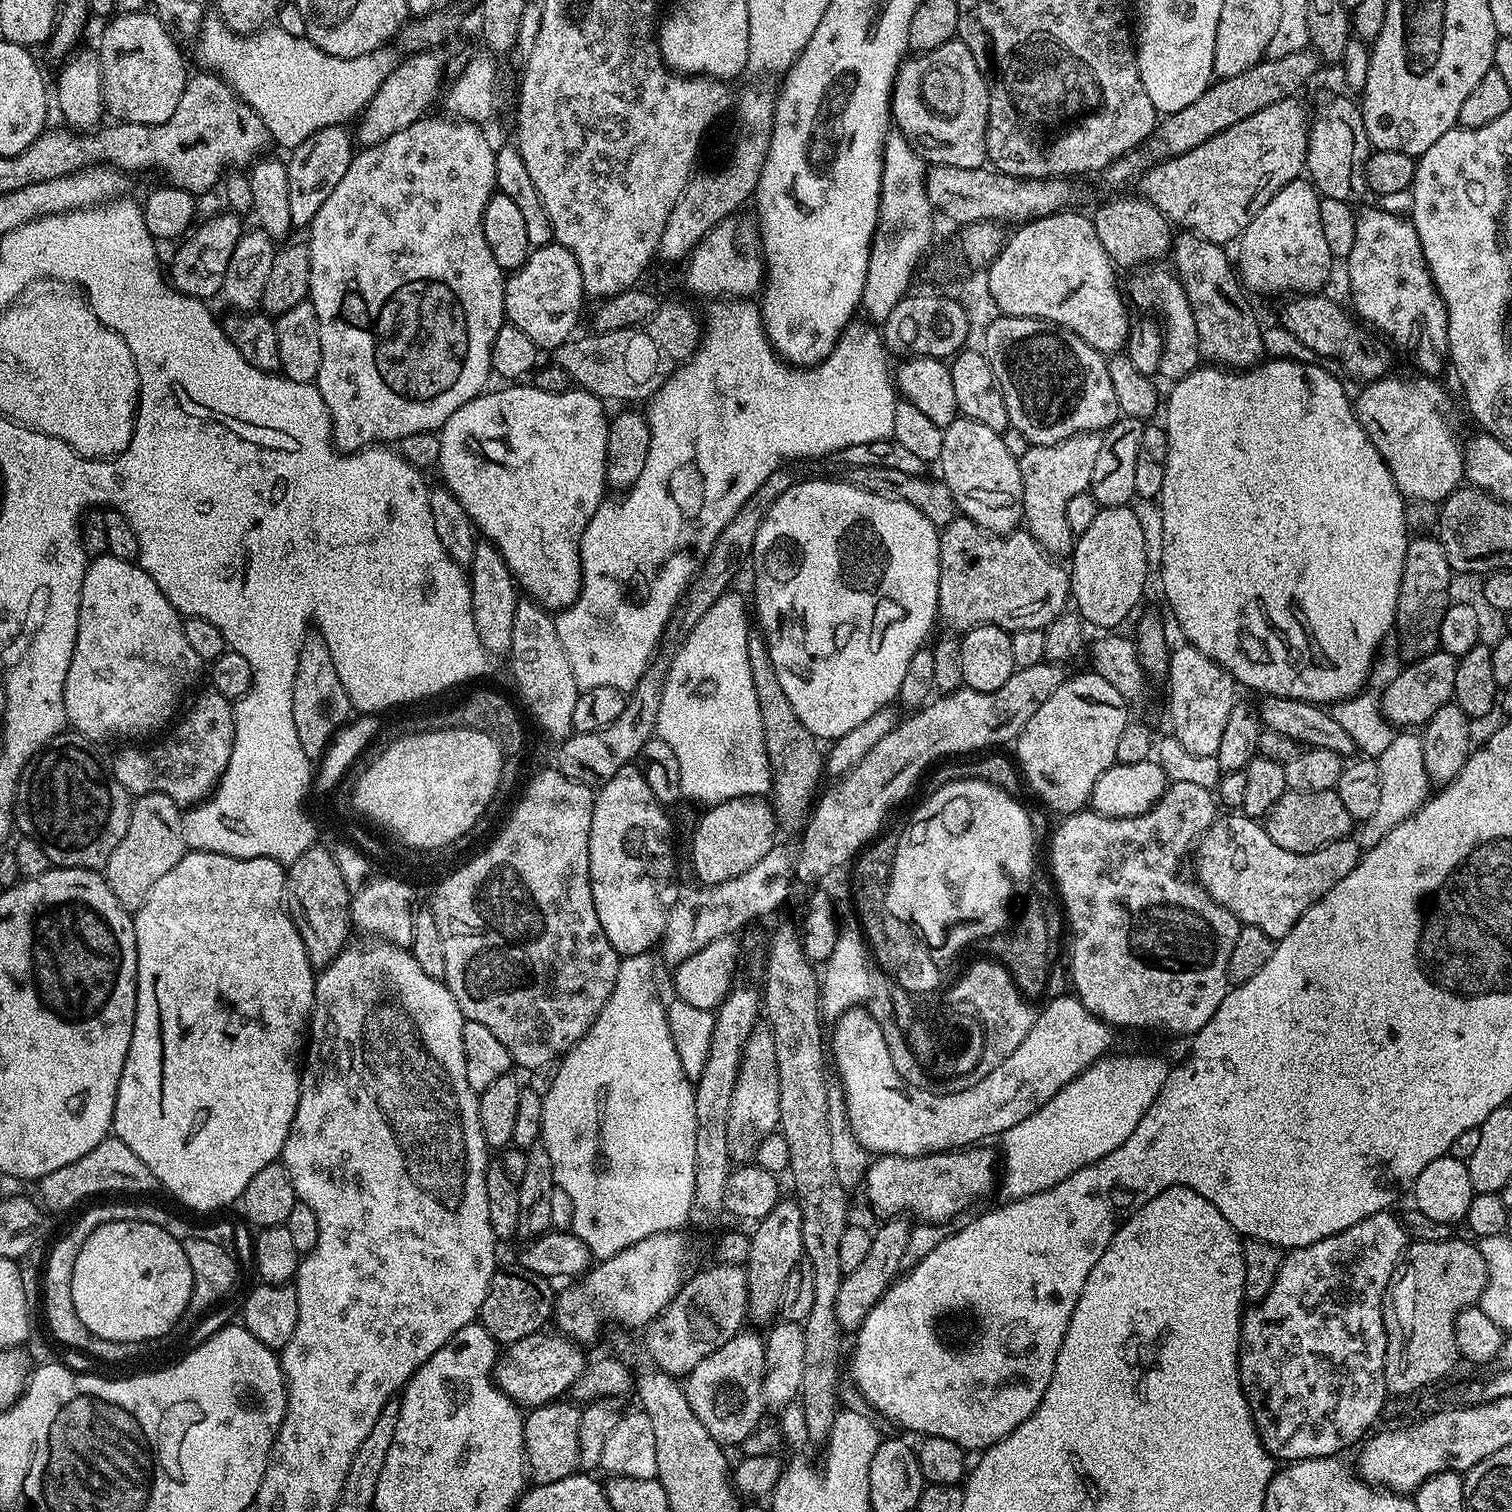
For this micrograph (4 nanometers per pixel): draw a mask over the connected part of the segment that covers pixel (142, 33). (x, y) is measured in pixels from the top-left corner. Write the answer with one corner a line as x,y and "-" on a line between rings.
151,11
125,12
116,14
107,21
104,33
100,36
101,78
103,80
103,107
111,119
125,124
166,124
178,110
178,102
184,93
186,71
180,56
176,53
176,46
172,42
174,36
163,22

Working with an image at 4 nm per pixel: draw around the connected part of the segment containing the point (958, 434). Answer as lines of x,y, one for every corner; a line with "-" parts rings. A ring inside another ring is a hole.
957,418
943,425
939,479
950,490
957,513
987,532
1011,529
1018,520
1016,461
1017,457
1008,453
1003,437
990,426
982,426
982,422

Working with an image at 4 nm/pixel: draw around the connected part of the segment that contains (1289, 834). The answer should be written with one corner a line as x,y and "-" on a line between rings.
1285,790
1282,798
1274,802
1274,806
1263,817
1262,827
1265,834
1280,846
1282,850
1290,850
1298,854
1306,854
1318,850
1335,840
1345,839
1354,828
1352,816
1342,806
1342,798
1334,790
1327,792
1289,792

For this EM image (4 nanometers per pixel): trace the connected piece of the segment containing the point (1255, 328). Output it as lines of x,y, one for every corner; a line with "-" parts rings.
1184,230
1172,241
1171,267
1182,282
1190,310
1194,310
1194,326
1198,330
1201,357
1228,370
1247,370
1261,363
1265,355
1264,336
1243,294
1236,292
1242,288
1242,284
1233,261
1231,264
1224,252
1227,251
1221,245

